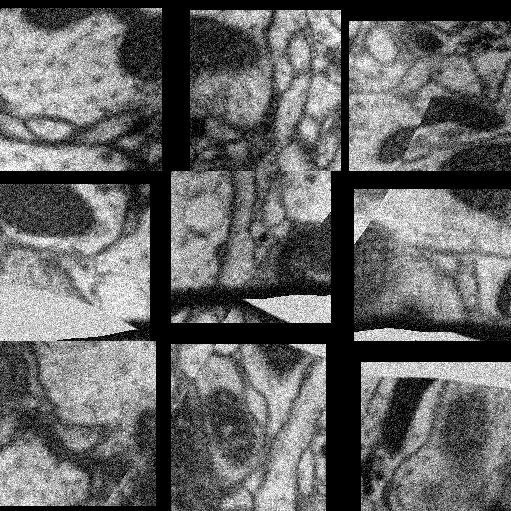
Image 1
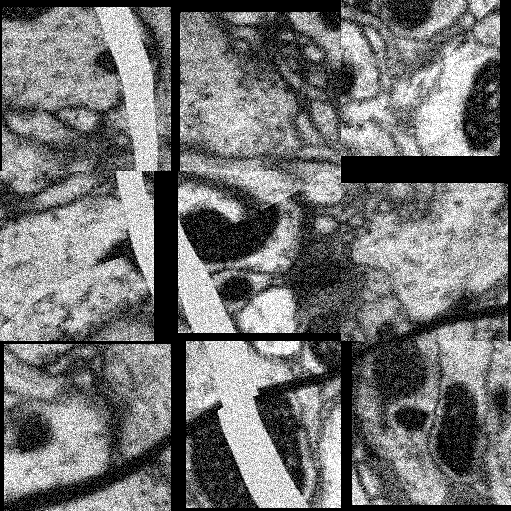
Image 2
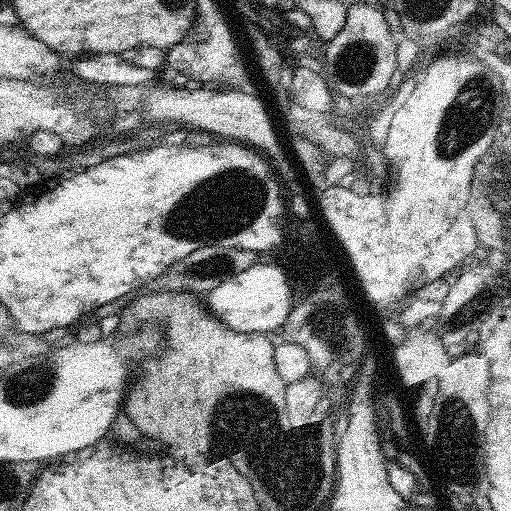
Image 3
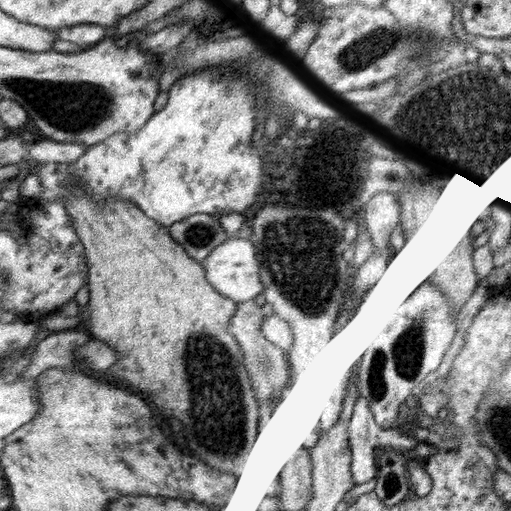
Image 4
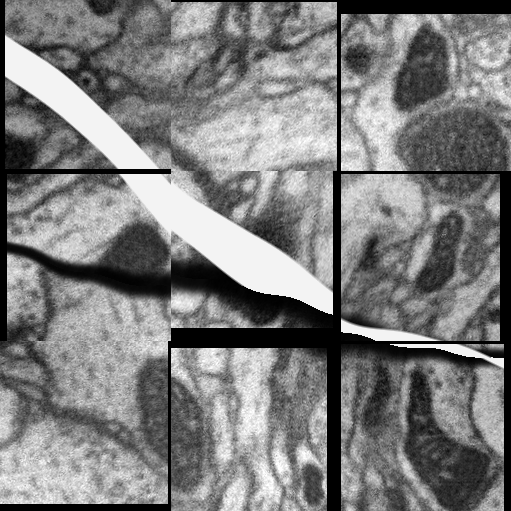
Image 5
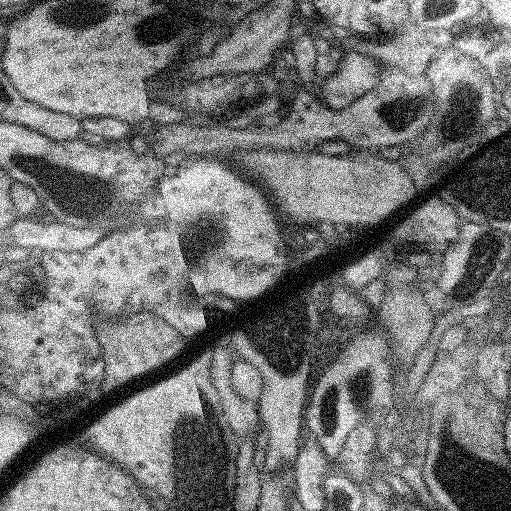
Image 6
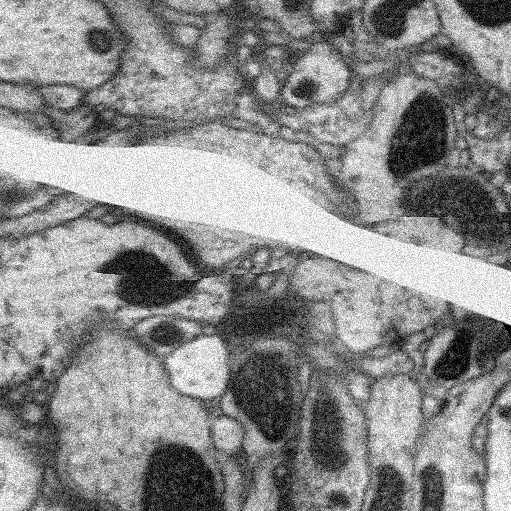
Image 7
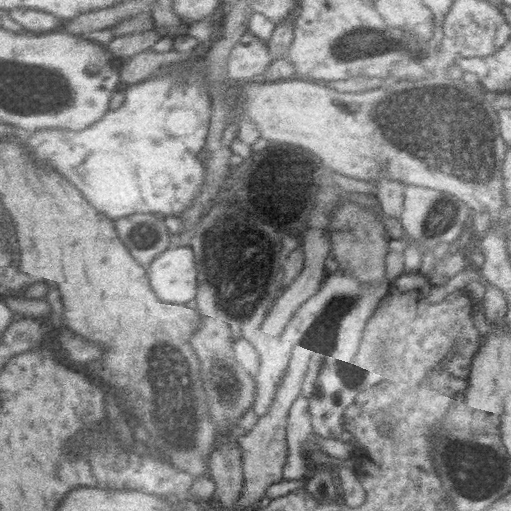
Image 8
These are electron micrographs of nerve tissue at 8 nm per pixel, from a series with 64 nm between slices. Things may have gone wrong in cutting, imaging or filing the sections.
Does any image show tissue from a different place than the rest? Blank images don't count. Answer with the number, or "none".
none

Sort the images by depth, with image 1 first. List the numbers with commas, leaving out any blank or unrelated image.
1, 8, 4, 6, 5, 7, 2, 3

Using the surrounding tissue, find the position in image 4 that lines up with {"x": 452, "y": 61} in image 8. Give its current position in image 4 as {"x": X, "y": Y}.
{"x": 472, "y": 44}

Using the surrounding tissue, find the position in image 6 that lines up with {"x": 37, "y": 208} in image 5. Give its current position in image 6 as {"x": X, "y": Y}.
{"x": 101, "y": 243}

